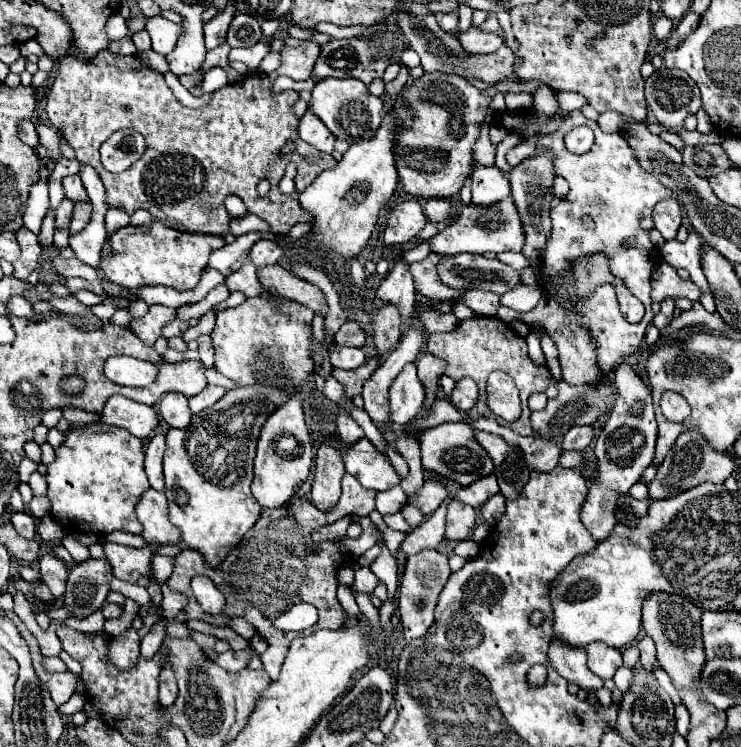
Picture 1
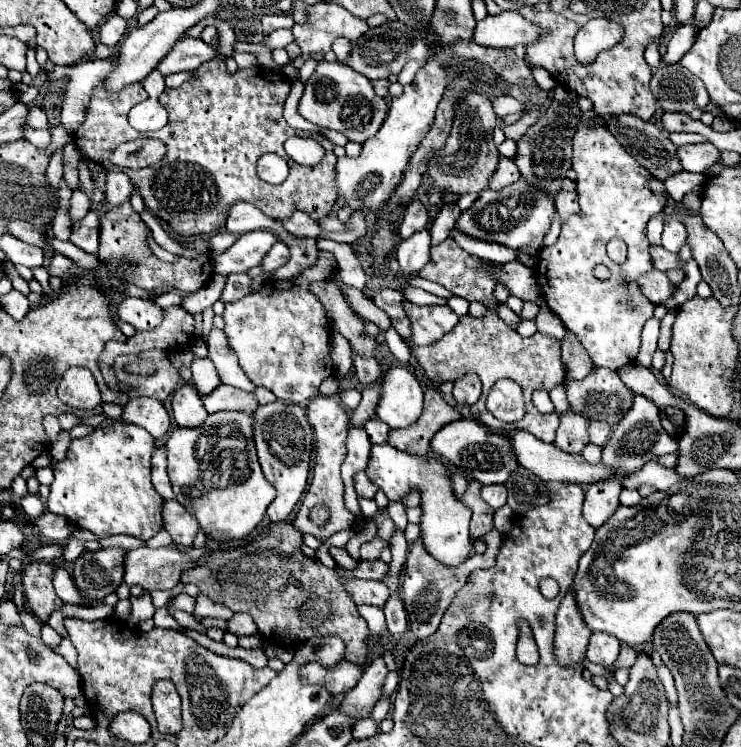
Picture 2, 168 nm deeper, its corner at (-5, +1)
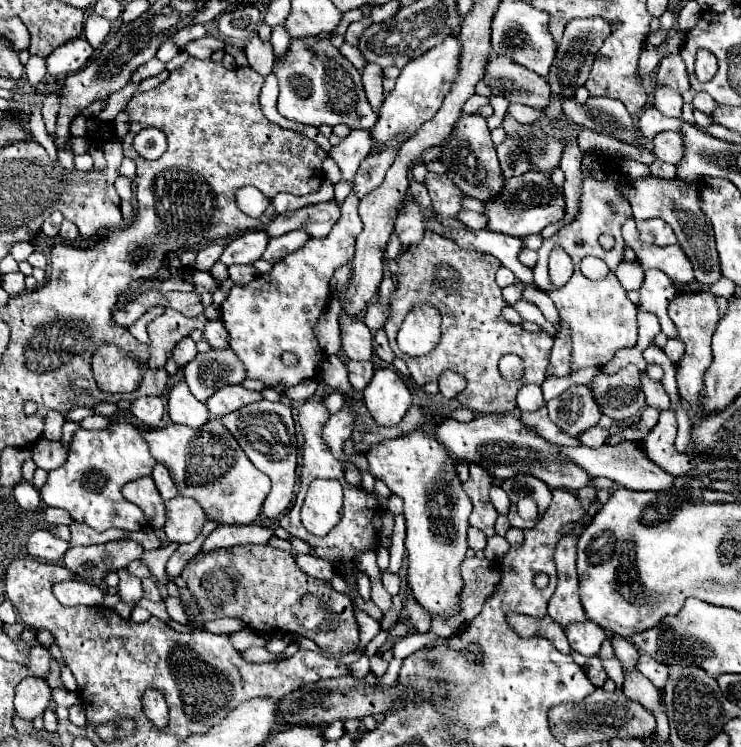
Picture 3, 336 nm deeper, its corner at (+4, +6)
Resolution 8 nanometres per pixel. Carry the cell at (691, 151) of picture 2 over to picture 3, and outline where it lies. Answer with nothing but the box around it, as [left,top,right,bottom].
[653,132,685,164]

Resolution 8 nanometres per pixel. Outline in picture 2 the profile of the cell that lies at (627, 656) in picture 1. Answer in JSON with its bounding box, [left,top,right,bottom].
[606,645,636,675]

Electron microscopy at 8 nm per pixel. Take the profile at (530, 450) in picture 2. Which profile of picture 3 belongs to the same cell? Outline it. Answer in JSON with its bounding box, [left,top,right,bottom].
[559,442,673,492]

